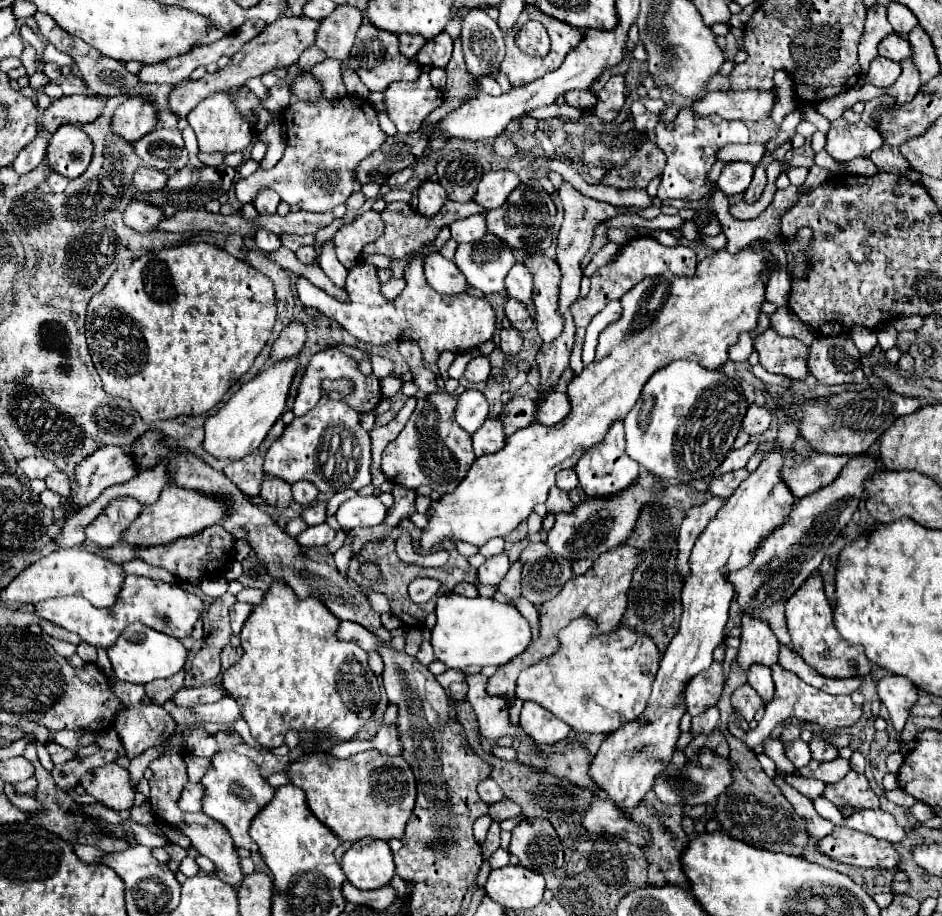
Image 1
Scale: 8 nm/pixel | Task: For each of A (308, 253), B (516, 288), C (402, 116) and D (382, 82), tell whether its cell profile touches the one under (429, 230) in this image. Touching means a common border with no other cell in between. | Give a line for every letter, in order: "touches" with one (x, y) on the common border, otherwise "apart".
A: apart
B: apart
C: apart
D: apart

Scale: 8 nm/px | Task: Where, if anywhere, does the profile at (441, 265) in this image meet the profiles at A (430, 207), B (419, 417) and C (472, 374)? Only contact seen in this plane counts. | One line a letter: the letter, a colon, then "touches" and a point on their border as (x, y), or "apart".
A: apart
B: apart
C: apart

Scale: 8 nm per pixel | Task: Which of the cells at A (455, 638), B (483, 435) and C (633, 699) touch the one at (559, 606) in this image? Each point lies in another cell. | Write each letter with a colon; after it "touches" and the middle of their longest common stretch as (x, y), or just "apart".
A: touches (514, 656)
B: apart
C: touches (558, 643)

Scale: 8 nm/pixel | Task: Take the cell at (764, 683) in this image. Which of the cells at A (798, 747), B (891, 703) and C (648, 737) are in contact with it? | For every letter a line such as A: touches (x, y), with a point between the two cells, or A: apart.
A: apart
B: apart
C: apart

